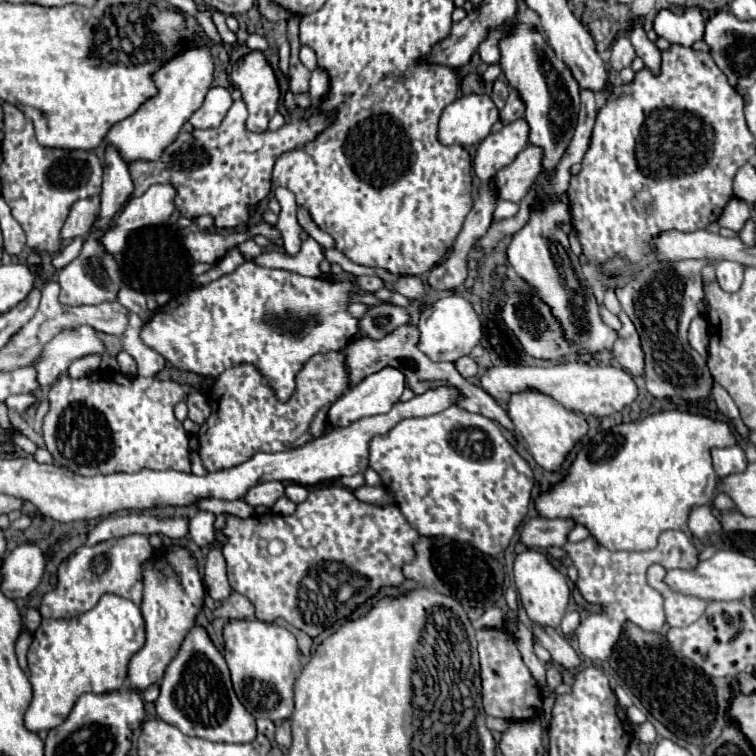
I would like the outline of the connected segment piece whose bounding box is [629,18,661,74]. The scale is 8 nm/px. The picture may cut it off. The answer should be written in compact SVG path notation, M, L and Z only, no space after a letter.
M641 18L635 20L633 24L633 30L629 34L629 40L631 44L635 46L635 52L637 56L645 62L647 68L651 68L655 74L659 72L659 64L661 64L661 56L659 56L659 48L645 36L645 30L643 30L643 22Z

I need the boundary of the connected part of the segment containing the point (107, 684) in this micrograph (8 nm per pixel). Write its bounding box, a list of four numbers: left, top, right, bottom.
[25,594,145,732]

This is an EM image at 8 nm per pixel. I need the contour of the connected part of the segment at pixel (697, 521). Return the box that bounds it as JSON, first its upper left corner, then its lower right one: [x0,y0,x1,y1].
[689,506,722,541]

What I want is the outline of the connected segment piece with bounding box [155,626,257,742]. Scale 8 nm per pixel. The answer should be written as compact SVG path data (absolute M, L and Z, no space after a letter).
M199 626L185 636L177 656L167 666L155 708L163 722L179 728L187 736L199 736L209 742L251 742L257 736L255 718L231 688L225 658Z

